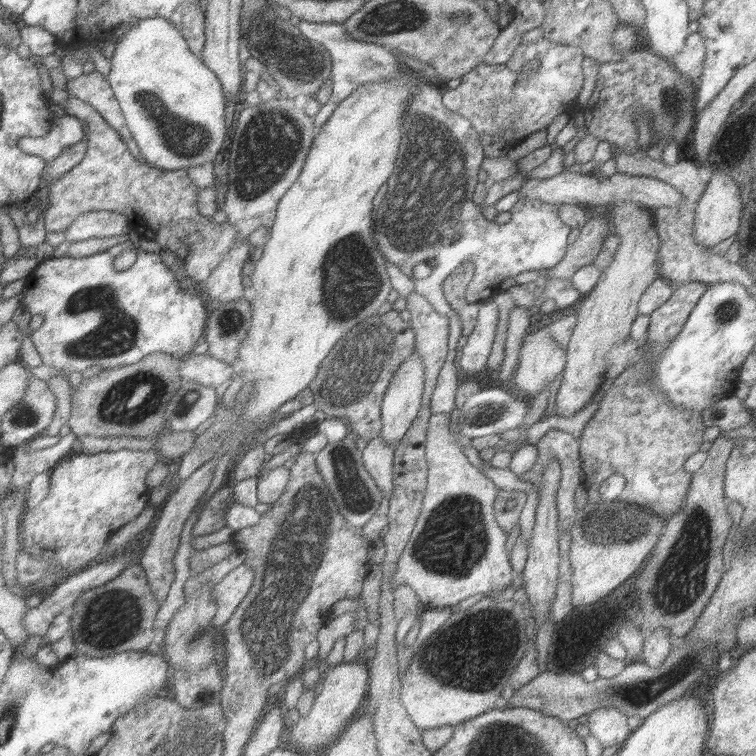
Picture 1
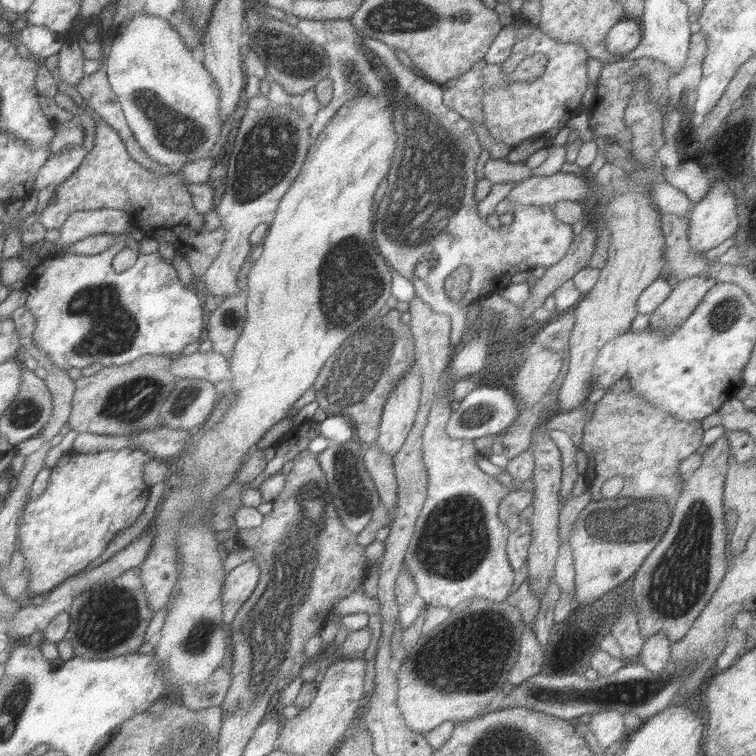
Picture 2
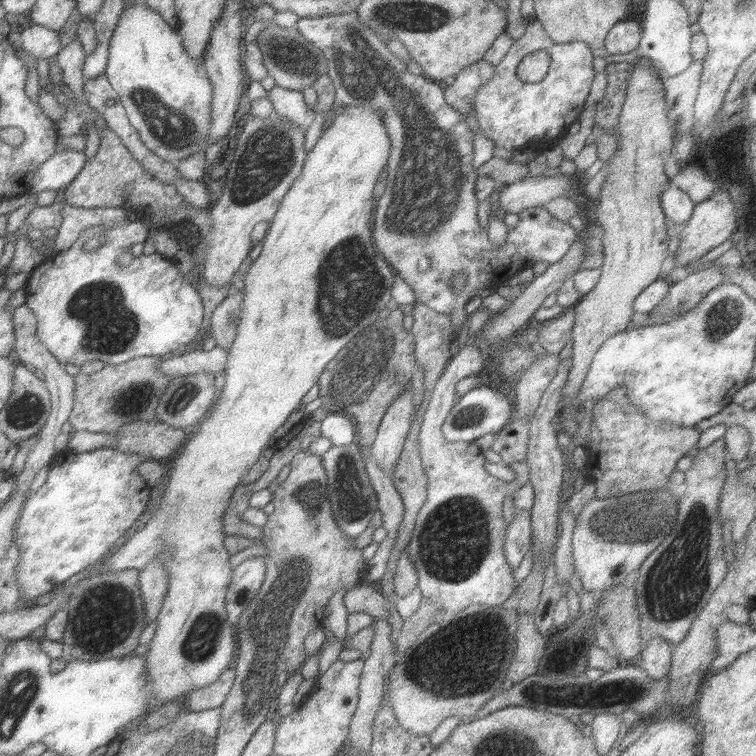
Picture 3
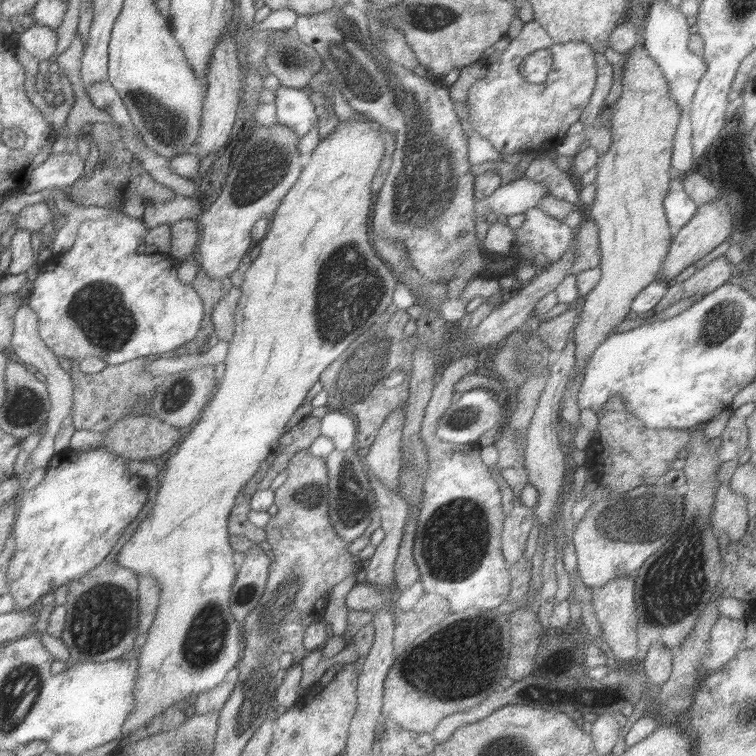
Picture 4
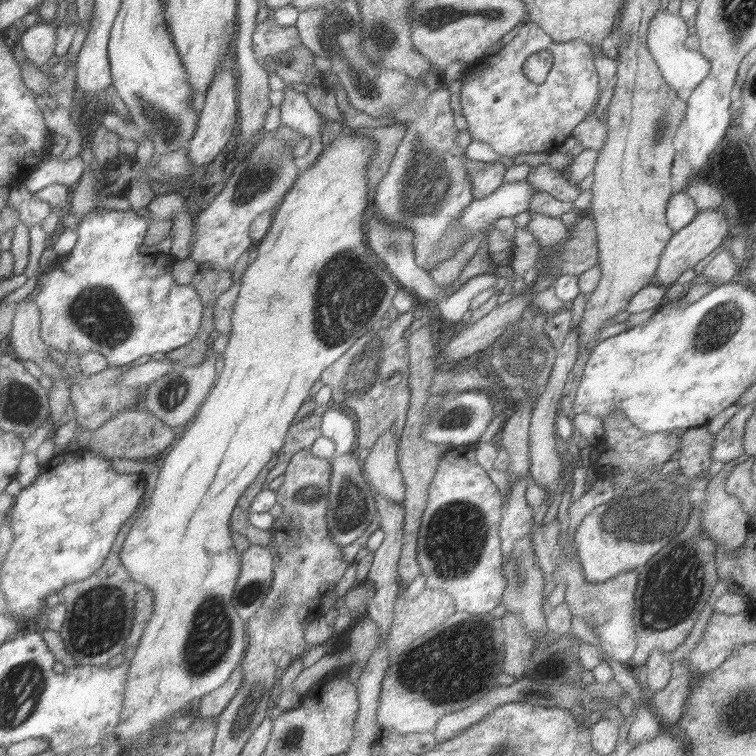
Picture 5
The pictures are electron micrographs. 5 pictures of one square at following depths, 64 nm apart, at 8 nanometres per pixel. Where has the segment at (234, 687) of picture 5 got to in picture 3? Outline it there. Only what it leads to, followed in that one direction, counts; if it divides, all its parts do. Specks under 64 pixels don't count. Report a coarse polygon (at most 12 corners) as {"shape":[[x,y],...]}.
{"shape":[[229,668],[221,682],[189,694],[191,712],[225,706],[237,668]]}

